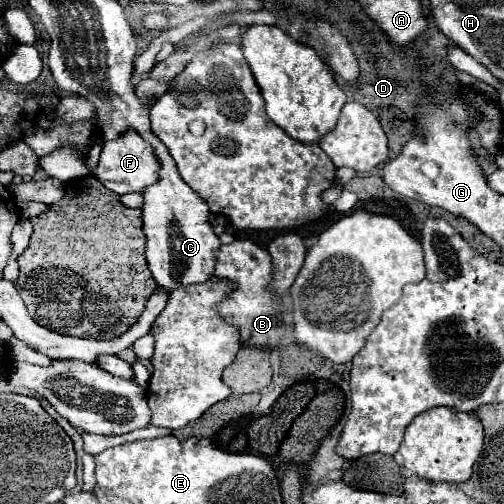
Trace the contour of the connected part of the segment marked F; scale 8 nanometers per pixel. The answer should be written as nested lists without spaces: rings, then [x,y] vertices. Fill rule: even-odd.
[[[125,131],[125,135],[103,143],[95,177],[109,191],[113,191],[117,195],[125,195],[125,193],[141,193],[141,191],[145,191],[145,187],[157,183],[159,169],[161,169],[161,163],[157,163],[153,145],[145,143],[145,139],[141,139],[141,135],[137,135],[137,131]]]

